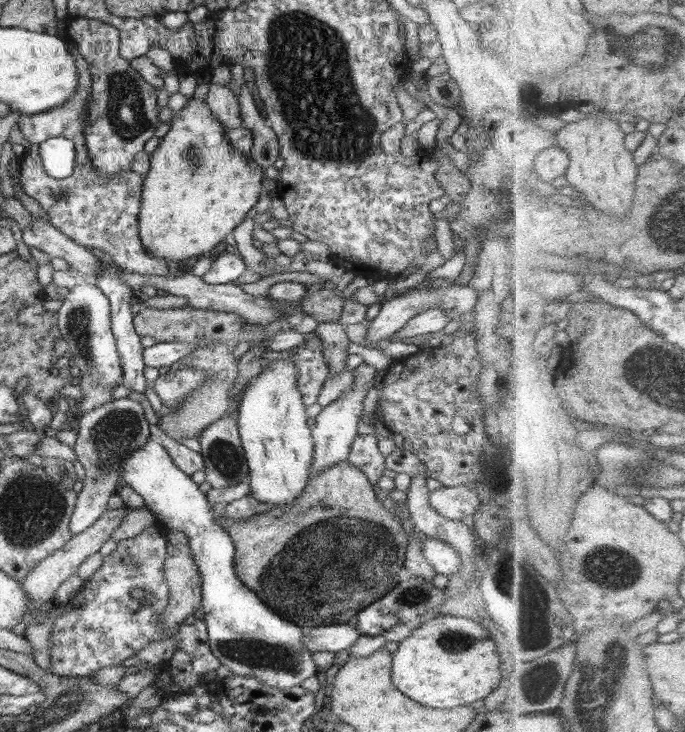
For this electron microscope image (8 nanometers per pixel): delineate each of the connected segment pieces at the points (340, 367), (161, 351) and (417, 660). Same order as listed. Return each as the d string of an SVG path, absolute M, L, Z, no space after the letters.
M319 323L315 330L323 344L323 355L328 365L329 376L336 376L346 370L346 358L348 358L348 345L351 341L346 335L345 326L338 323Z
M161 342L153 346L144 347L143 361L146 366L152 368L162 368L162 366L170 366L174 362L178 362L189 352L198 347L205 347L207 344L197 344L192 342Z
M436 615L435 617L429 618L427 621L422 623L420 626L412 626L412 634L408 638L401 640L398 643L398 649L393 652L392 655L392 668L391 668L391 682L392 685L402 694L406 695L408 698L415 700L418 704L430 708L438 709L451 709L458 706L470 706L473 702L478 702L482 704L482 698L490 703L493 699L499 697L506 683L506 677L502 674L500 655L491 636L491 632L487 627L482 626L482 624L473 621L472 619L467 619L464 617L450 616L450 615Z

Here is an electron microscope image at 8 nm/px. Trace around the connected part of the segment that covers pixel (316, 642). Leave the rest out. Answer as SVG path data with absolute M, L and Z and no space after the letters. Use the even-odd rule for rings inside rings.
M354 622L317 627L304 627L303 645L311 652L330 651L344 656L361 632Z

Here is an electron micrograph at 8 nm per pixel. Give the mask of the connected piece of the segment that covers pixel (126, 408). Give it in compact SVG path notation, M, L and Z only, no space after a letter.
M126 397L112 400L82 415L76 434L78 440L74 444L74 453L84 466L86 476L82 480L82 490L77 493L77 501L69 522L70 534L75 536L87 530L103 512L107 511L110 496L117 494L122 485L120 478L122 461L130 453L134 453L134 450L140 449L142 444L148 441L151 432L141 404Z

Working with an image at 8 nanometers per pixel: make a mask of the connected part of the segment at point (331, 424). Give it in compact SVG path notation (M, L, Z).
M362 363L353 370L354 388L352 392L344 393L344 396L329 406L323 408L322 412L316 416L316 424L311 426L311 436L314 440L314 461L310 468L310 477L320 474L326 468L332 468L336 464L342 464L349 458L351 445L358 436L358 422L363 416L363 402L377 375L376 367L370 363Z

